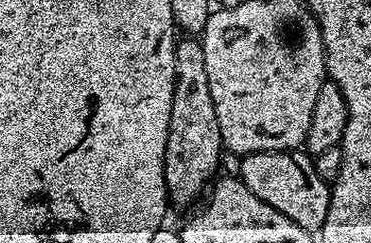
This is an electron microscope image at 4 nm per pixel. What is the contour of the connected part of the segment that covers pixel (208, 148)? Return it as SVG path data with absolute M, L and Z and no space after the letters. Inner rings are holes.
M178 37L173 51L177 79L173 85L171 120L165 149L165 188L172 205L174 202L177 206L189 206L193 201L196 203L214 181L221 165L223 147L219 136L219 116L215 116L215 100L211 100L211 84L207 84L207 68L200 37Z

